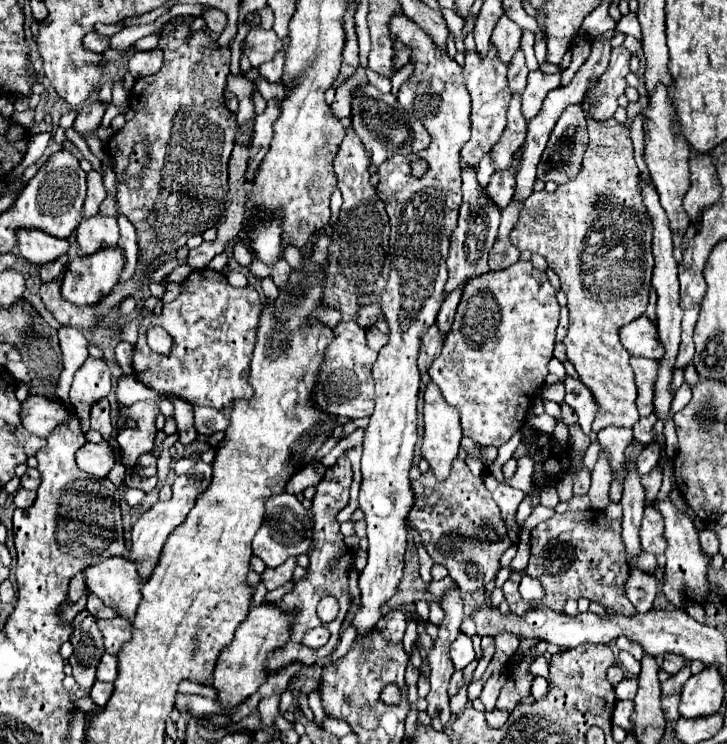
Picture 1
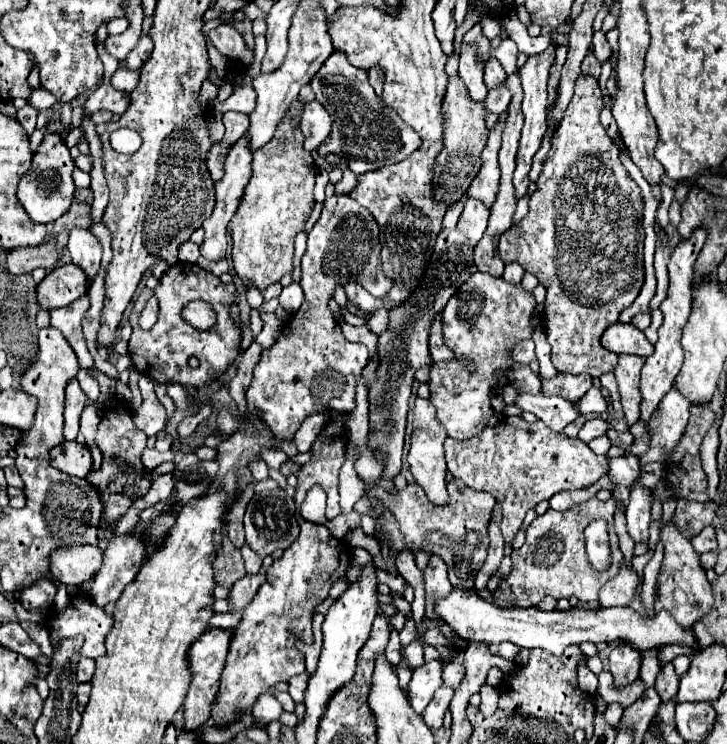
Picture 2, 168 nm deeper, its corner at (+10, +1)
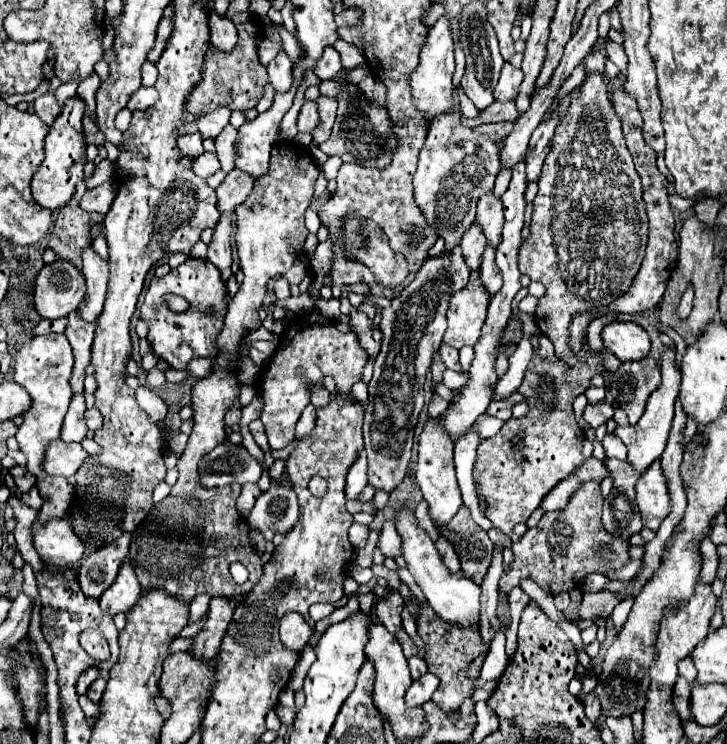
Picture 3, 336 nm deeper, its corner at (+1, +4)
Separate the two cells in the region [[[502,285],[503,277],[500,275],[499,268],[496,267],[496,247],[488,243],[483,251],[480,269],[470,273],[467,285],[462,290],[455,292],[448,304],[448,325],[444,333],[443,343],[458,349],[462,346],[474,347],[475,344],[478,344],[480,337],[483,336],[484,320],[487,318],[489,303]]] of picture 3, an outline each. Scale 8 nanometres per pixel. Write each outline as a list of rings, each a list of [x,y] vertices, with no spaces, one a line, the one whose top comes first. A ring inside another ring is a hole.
[[[488,243],[483,251],[479,271],[485,290],[488,295],[494,296],[503,285],[503,277],[500,275],[499,268],[496,267],[496,247],[491,243]]]
[[[480,271],[470,273],[469,282],[453,294],[447,310],[447,328],[444,333],[443,343],[449,344],[454,348],[460,349],[462,346],[472,346],[478,344],[480,337],[483,336],[484,320],[487,318],[489,303],[492,296],[488,295],[487,290],[482,284]]]

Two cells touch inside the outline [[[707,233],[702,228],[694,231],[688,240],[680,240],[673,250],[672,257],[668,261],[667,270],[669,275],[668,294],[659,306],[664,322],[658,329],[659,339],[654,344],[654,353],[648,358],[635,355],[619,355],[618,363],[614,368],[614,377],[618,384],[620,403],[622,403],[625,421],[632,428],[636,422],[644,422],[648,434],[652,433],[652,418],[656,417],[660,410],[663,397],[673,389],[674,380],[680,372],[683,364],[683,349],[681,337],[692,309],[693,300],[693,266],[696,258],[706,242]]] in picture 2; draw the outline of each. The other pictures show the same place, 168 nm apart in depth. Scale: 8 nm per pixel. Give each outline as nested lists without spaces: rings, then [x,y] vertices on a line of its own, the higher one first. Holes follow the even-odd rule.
[[[702,228],[694,231],[688,240],[680,240],[673,250],[672,257],[668,261],[667,270],[669,275],[668,294],[659,306],[664,322],[658,329],[659,339],[654,344],[654,353],[646,358],[639,380],[641,403],[639,404],[639,421],[644,422],[648,434],[652,433],[652,418],[656,417],[660,410],[663,397],[673,389],[674,380],[680,372],[683,364],[683,349],[681,337],[692,309],[693,300],[693,266],[696,258],[706,242],[707,233]]]
[[[619,355],[618,363],[614,368],[614,377],[618,384],[620,403],[622,403],[625,421],[632,428],[639,421],[639,404],[641,393],[639,380],[646,358],[635,355]]]

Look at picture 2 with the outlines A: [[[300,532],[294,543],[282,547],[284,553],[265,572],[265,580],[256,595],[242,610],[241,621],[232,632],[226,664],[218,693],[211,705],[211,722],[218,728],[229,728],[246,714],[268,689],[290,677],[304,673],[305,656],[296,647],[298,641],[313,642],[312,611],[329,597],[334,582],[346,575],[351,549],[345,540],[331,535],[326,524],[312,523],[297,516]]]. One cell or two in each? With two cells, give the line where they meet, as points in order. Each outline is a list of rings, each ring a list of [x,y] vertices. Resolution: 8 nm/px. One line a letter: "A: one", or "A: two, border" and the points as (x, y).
A: one

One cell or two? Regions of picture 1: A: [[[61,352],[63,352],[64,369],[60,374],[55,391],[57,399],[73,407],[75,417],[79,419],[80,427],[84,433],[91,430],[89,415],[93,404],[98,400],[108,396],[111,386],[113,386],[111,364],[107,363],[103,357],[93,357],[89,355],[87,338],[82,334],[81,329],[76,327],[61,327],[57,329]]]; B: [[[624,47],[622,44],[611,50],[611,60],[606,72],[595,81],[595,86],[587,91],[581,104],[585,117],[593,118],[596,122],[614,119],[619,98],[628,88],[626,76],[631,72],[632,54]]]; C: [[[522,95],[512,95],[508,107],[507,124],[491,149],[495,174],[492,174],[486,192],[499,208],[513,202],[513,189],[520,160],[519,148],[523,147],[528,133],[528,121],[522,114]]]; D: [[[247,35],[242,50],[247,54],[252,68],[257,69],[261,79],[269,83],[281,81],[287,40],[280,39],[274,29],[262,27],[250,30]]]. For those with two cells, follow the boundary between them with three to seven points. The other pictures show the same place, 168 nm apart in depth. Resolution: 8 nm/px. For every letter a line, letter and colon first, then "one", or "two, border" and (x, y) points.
A: two, border (88, 354), (73, 374), (68, 390), (70, 405)
B: one
C: two, border (518, 151), (512, 156), (511, 162), (507, 167), (495, 172)
D: two, border (284, 51), (278, 51), (271, 59), (256, 68)

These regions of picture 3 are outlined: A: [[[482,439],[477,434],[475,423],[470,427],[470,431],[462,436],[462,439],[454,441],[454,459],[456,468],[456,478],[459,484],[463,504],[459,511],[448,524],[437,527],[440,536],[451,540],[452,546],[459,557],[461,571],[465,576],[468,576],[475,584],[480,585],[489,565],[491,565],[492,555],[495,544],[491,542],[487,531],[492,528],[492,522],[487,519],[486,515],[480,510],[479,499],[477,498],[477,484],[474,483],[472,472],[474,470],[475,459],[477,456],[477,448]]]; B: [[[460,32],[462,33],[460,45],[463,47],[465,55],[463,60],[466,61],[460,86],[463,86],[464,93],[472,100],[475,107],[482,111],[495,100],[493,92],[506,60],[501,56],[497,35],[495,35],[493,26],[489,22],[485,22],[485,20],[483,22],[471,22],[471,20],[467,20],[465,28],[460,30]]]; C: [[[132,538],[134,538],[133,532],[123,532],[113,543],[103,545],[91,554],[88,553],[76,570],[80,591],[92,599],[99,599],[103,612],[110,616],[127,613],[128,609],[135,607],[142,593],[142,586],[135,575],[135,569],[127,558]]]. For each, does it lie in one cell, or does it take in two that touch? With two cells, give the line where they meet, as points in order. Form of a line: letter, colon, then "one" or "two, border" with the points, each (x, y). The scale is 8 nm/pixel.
A: two, border (463, 504), (470, 510), (471, 516), (486, 532)
B: one
C: two, border (126, 557), (121, 562), (113, 582), (97, 598)

